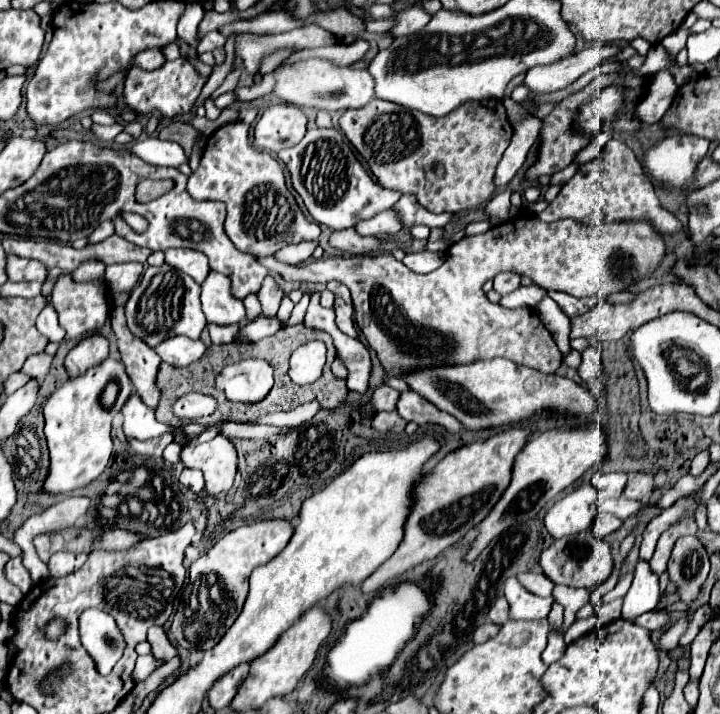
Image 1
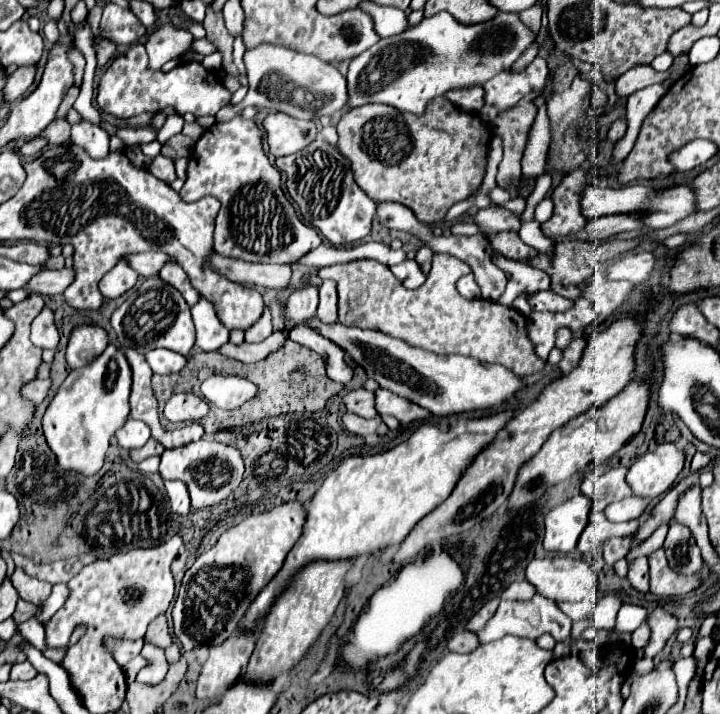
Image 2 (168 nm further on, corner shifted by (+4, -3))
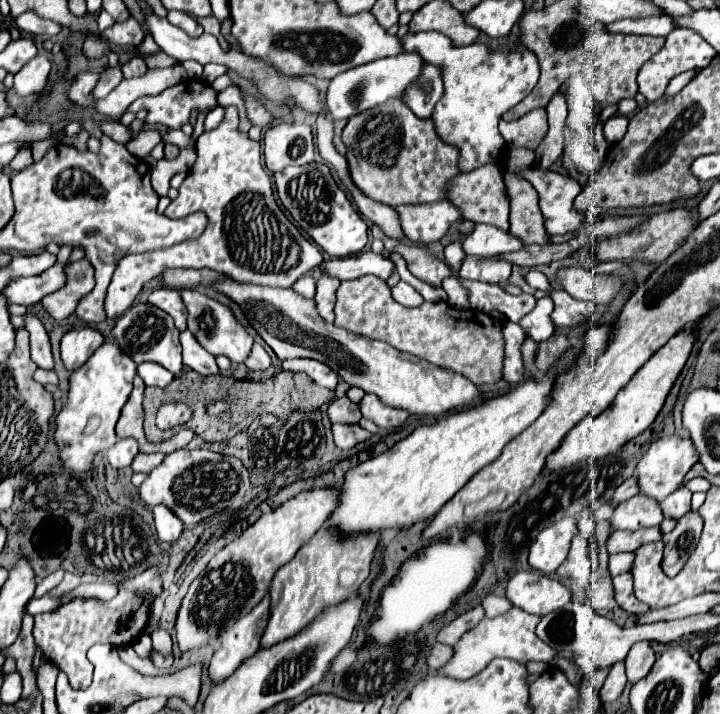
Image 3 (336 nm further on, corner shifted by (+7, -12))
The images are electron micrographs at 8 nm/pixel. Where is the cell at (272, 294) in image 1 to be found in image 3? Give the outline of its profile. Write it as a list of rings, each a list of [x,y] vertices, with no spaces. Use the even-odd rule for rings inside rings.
[[[254,344],[254,348],[252,348],[252,354],[250,354],[250,358],[244,362],[250,370],[266,370],[266,368],[270,368],[270,356],[268,356],[268,352],[262,348],[262,344]]]

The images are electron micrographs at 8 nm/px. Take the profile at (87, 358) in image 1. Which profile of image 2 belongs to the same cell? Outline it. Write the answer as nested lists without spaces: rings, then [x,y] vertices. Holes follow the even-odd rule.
[[[79,325],[73,329],[67,345],[67,363],[71,369],[87,367],[107,347],[107,333],[97,325]]]

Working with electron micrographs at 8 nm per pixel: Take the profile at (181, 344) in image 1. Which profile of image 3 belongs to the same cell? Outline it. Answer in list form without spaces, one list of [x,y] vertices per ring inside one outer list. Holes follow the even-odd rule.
[[[154,362],[138,364],[138,376],[144,380],[146,386],[158,386],[158,388],[166,388],[174,380],[174,376],[170,376],[170,372],[166,372],[166,368],[162,368],[160,364],[154,364]]]

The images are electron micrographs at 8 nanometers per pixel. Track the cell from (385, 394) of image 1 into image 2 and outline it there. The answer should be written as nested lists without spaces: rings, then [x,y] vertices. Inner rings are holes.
[[[357,389],[357,391],[351,391],[343,397],[343,403],[347,405],[347,411],[349,413],[357,413],[365,419],[373,419],[377,417],[377,411],[375,411],[375,393],[373,391],[367,391],[367,389]]]

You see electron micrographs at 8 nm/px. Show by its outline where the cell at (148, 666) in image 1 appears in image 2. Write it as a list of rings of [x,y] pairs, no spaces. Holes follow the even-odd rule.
[[[145,643],[143,651],[141,651],[141,657],[147,661],[147,665],[137,673],[137,679],[143,681],[143,683],[159,683],[159,681],[163,681],[167,669],[169,669],[169,663],[165,659],[165,651],[161,647]]]

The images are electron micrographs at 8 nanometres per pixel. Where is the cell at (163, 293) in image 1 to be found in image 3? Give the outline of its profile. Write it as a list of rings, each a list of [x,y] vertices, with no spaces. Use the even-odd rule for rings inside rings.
[[[136,304],[116,320],[114,336],[122,352],[126,352],[136,364],[156,362],[164,366],[168,372],[172,372],[174,376],[182,372],[182,348],[178,342],[180,332],[176,330],[174,320],[166,312],[160,312],[150,304]]]

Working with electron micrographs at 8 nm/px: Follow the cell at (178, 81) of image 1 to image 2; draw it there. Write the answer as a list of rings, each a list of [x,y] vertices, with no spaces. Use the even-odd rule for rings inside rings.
[[[137,43],[127,51],[119,53],[113,59],[113,63],[105,69],[99,81],[97,103],[105,113],[111,113],[121,119],[129,119],[141,113],[157,113],[167,107],[173,107],[179,115],[193,113],[195,117],[201,117],[201,115],[215,115],[221,107],[229,105],[231,95],[233,93],[197,61],[181,63],[177,69],[169,73],[147,69],[145,47],[143,43]]]

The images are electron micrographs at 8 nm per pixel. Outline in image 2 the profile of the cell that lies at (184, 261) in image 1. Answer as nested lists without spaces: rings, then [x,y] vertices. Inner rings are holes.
[[[175,259],[165,263],[165,267],[159,271],[159,275],[161,275],[163,281],[167,281],[169,285],[173,285],[175,289],[179,289],[183,293],[185,301],[189,303],[189,307],[193,307],[197,303],[199,295],[197,295],[197,291],[193,291],[193,285],[189,283],[189,277],[185,275],[183,267]]]

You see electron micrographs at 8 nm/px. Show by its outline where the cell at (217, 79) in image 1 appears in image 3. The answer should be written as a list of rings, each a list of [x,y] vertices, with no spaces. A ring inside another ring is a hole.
[[[144,130],[134,140],[130,140],[126,144],[126,148],[128,148],[130,154],[134,154],[134,156],[144,160],[144,158],[150,156],[150,152],[152,152],[152,148],[156,144],[160,144],[160,132],[158,130]]]

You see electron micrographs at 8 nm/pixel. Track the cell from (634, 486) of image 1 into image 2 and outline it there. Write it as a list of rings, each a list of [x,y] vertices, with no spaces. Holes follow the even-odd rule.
[[[671,443],[659,445],[655,451],[641,455],[627,473],[627,483],[633,495],[643,499],[657,499],[663,495],[679,475],[685,463],[685,453]]]

